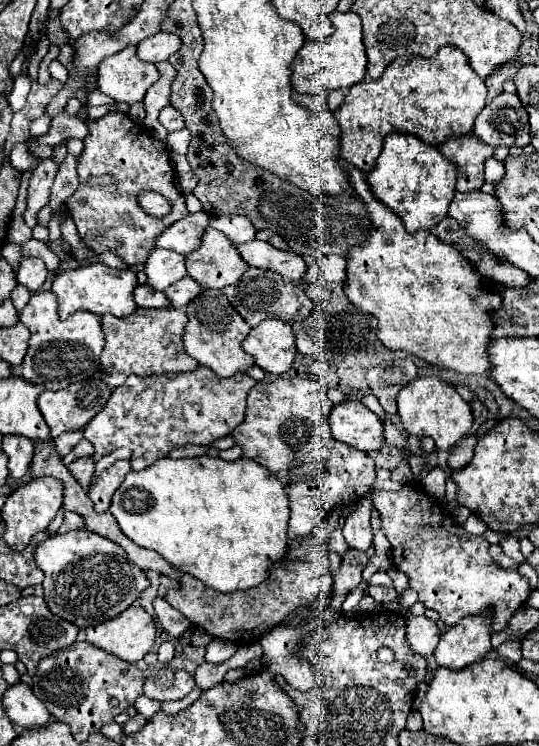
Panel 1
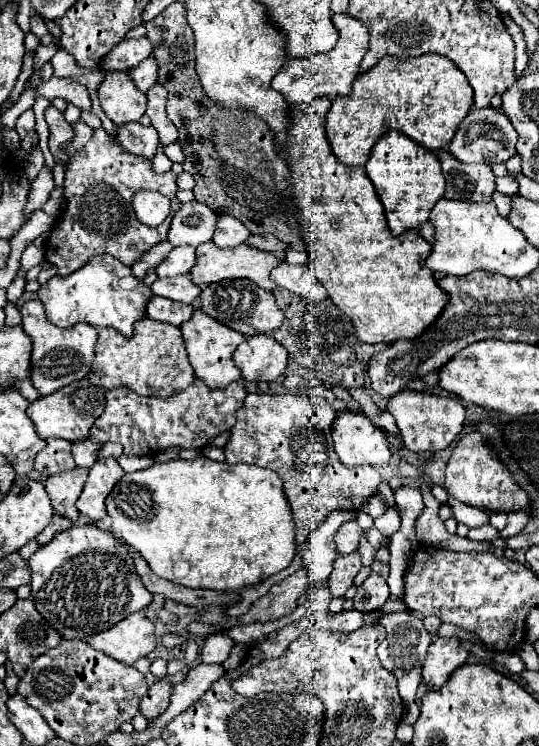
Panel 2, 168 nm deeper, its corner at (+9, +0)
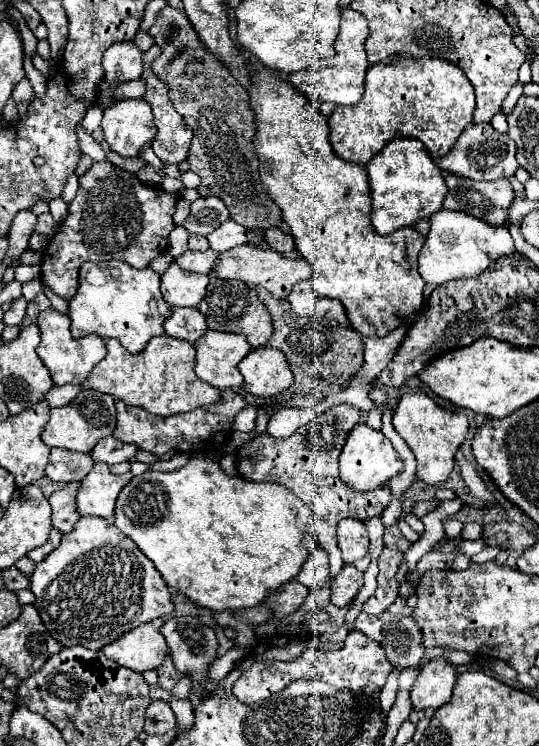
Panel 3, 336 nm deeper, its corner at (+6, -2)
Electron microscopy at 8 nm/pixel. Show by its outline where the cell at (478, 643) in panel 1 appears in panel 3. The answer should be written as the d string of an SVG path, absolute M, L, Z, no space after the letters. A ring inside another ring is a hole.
M436 658L422 666L420 676L410 688L412 710L438 710L452 696L456 684L456 668L444 658Z

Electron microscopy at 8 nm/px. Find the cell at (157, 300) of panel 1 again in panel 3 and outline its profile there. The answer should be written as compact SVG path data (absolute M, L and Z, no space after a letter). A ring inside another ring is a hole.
M174 308L172 316L164 324L166 334L178 340L196 342L208 330L206 318L196 308Z

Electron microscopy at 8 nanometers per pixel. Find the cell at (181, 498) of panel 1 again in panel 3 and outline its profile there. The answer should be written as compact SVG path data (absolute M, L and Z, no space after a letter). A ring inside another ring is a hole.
M192 456L186 466L172 472L150 472L134 476L118 496L114 524L136 542L154 562L170 588L184 594L198 608L212 612L242 610L264 604L272 592L296 578L306 562L304 536L310 510L282 484L246 482L226 476L218 462Z

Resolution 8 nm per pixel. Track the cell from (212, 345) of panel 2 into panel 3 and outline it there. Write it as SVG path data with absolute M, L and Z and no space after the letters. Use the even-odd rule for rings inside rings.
M208 330L196 340L196 374L202 382L226 390L242 386L238 362L250 352L250 344L240 334Z

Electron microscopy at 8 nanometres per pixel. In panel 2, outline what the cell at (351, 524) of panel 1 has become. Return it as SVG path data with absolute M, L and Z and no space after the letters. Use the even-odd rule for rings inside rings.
M345 522L337 534L335 534L335 544L337 544L337 552L339 554L351 554L355 552L359 540L363 536L363 530L357 522Z

